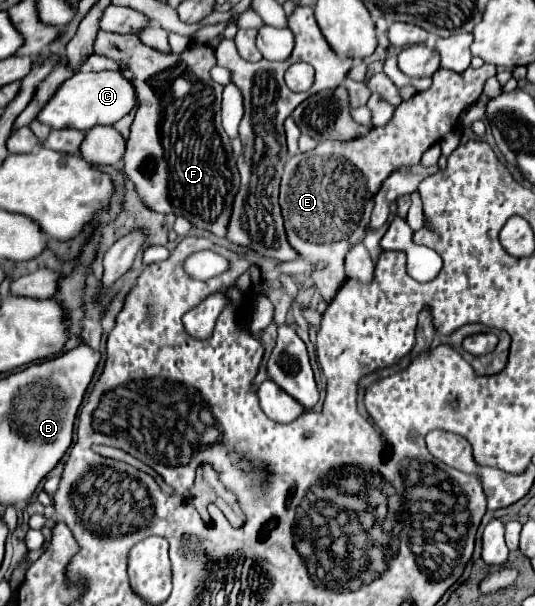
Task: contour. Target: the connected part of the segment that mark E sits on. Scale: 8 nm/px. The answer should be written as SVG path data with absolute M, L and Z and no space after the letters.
M483 64L477 70L467 68L465 72L449 72L439 68L433 74L431 88L403 100L389 124L373 128L367 136L349 142L323 140L317 148L295 154L287 160L279 194L285 230L289 244L307 262L327 262L325 270L311 274L317 290L327 302L333 300L345 282L343 258L347 250L363 242L377 188L397 168L419 164L429 146L437 144L447 132L455 130L459 114L477 102L483 92L483 84L491 76L495 76L493 64Z

